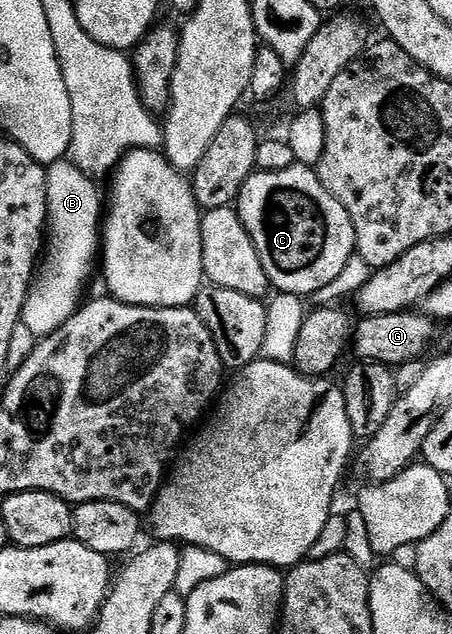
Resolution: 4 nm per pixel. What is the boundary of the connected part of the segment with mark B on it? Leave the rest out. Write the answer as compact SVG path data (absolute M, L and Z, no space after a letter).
M67 158L62 160L56 160L54 163L47 165L46 168L48 174L48 218L50 223L50 242L52 238L52 245L47 245L46 248L46 256L48 252L48 262L43 263L41 272L39 275L35 277L34 283L28 293L28 301L24 303L24 315L22 317L22 328L29 332L30 335L36 336L35 338L43 338L49 336L51 332L54 330L58 330L69 320L70 317L76 313L76 309L78 307L79 301L78 298L80 296L80 291L84 288L84 283L88 280L88 274L92 268L92 260L94 258L94 252L98 250L98 239L102 230L102 196L100 200L100 192L96 189L97 181L93 179L93 177L88 176L82 170L78 168L78 166L74 165Z

